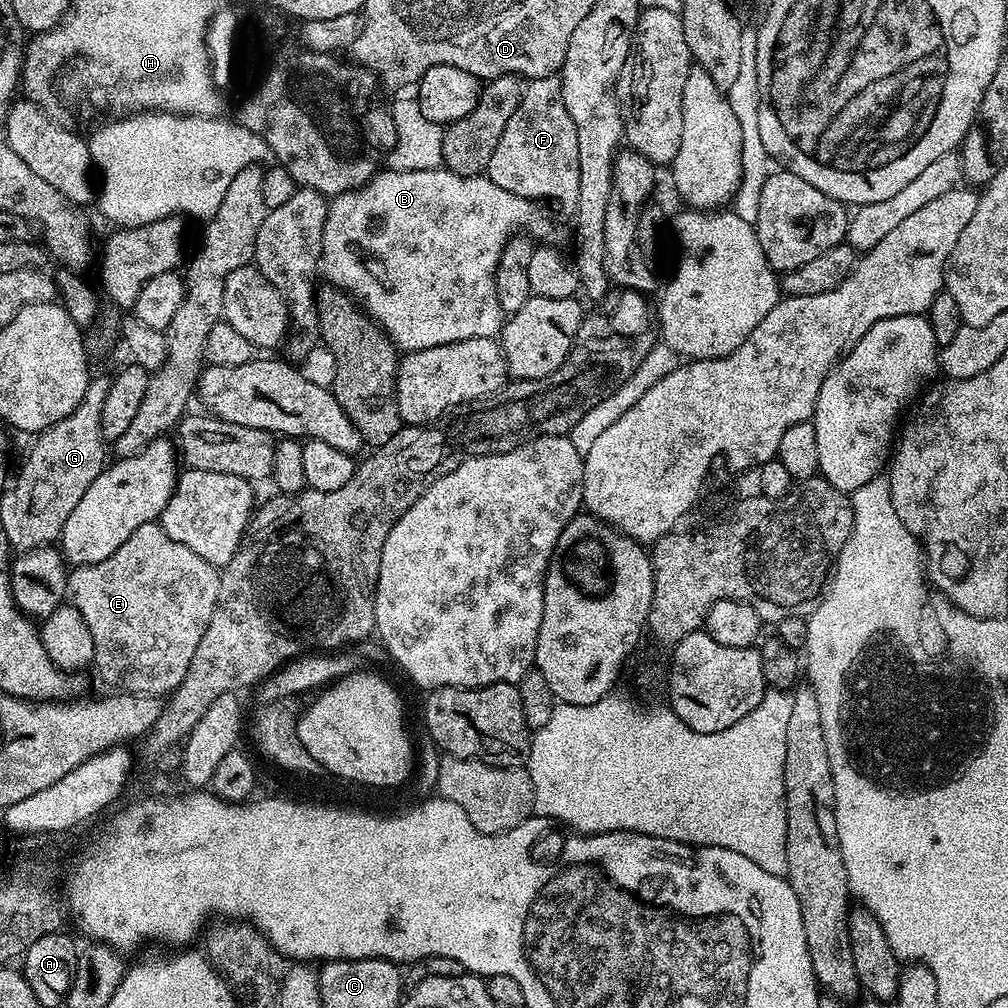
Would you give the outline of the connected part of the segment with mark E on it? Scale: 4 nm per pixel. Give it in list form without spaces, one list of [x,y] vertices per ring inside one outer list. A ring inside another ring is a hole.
[[[153,522],[146,526],[138,526],[138,530],[134,530],[134,534],[130,534],[130,538],[126,538],[126,542],[122,542],[122,546],[114,550],[114,554],[110,554],[110,558],[97,564],[82,564],[73,567],[68,574],[66,600],[78,610],[78,614],[82,614],[82,618],[86,618],[86,626],[90,626],[90,638],[94,638],[94,650],[96,651],[94,668],[100,671],[102,679],[108,684],[113,684],[113,689],[121,692],[164,698],[180,685],[182,678],[186,678],[186,670],[190,670],[190,658],[194,658],[194,650],[198,650],[198,642],[202,642],[202,634],[206,634],[206,626],[210,626],[210,618],[218,602],[219,589],[220,572],[218,569],[210,562],[206,562],[206,558],[198,558],[194,550],[182,546],[182,542],[174,542],[174,538],[170,538],[170,534],[162,530],[160,523]]]

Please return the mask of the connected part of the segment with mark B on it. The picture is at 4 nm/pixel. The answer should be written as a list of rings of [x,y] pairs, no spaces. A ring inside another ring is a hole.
[[[439,166],[434,169],[410,170],[409,172],[380,170],[364,185],[363,188],[355,188],[353,192],[343,192],[328,204],[328,216],[325,219],[325,230],[322,234],[321,256],[319,263],[319,275],[325,276],[331,287],[347,292],[353,300],[357,301],[361,308],[380,325],[380,329],[392,339],[393,344],[401,353],[407,354],[426,350],[430,346],[442,346],[453,344],[466,338],[482,338],[486,334],[484,328],[484,312],[492,320],[499,321],[502,313],[496,307],[496,287],[494,276],[498,266],[498,258],[502,258],[502,250],[506,242],[512,236],[527,234],[533,238],[548,242],[552,236],[552,220],[543,212],[541,205],[535,200],[526,200],[518,194],[510,194],[510,190],[502,190],[487,175],[459,176]]]

